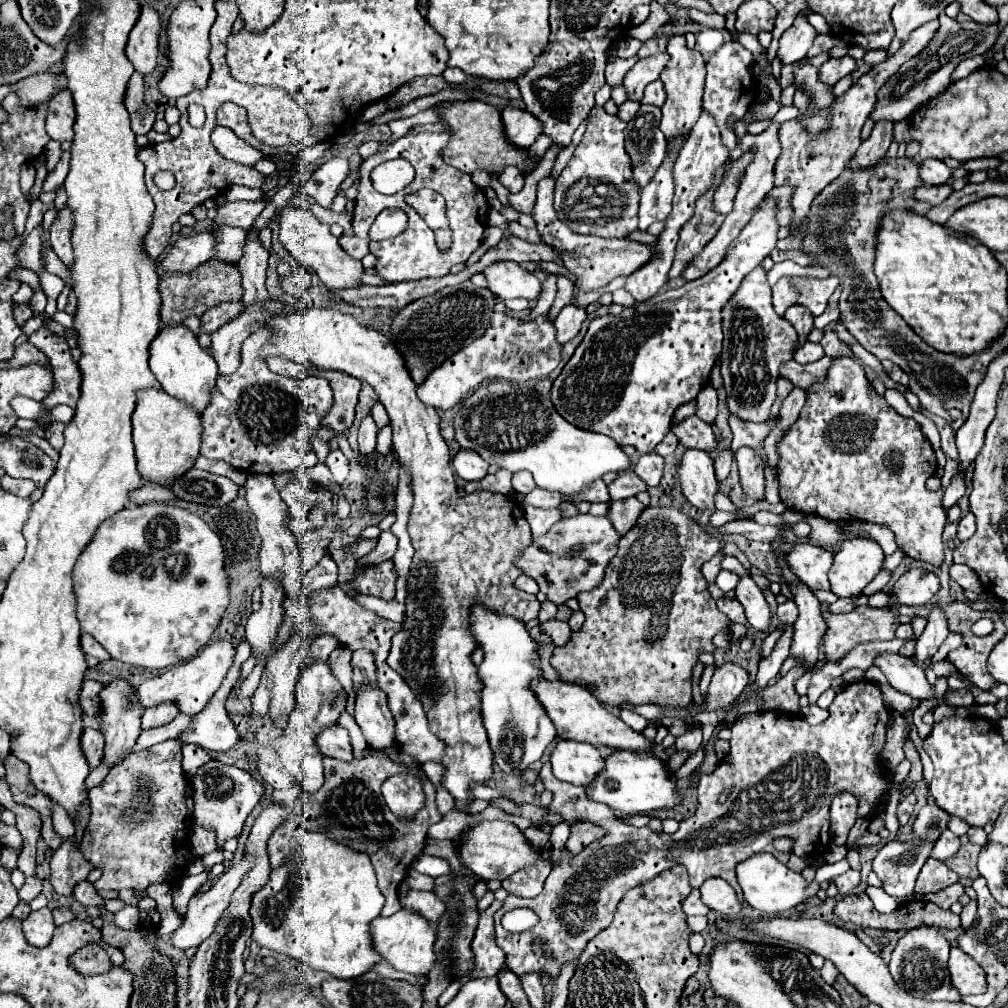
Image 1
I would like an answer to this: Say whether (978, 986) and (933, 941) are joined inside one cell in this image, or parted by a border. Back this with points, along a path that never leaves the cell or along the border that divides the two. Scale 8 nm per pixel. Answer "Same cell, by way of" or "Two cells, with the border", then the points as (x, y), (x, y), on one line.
Two cells, with the border (951, 947), (947, 966), (949, 973), (949, 982), (952, 982), (952, 985), (958, 990), (958, 993), (961, 996)

